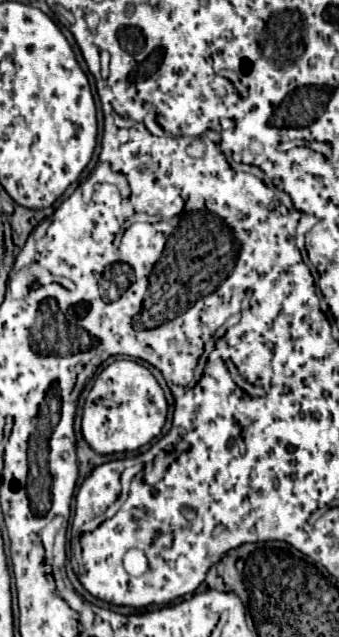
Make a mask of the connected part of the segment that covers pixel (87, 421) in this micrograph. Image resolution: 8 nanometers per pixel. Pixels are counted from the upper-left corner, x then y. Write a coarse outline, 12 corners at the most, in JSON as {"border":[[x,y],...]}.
{"border":[[135,361],[93,383],[83,437],[99,455],[161,433],[163,389]]}

